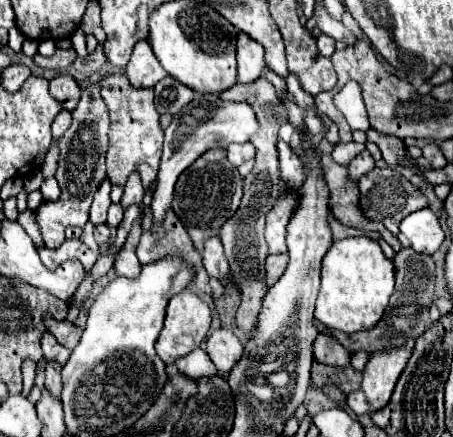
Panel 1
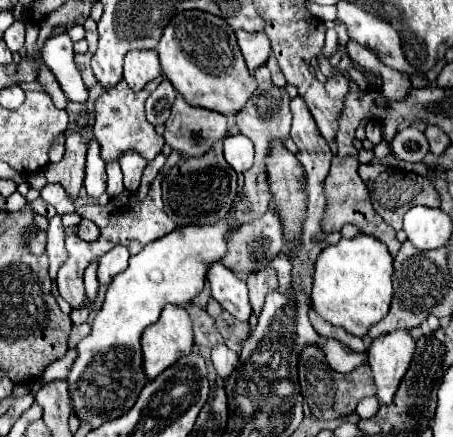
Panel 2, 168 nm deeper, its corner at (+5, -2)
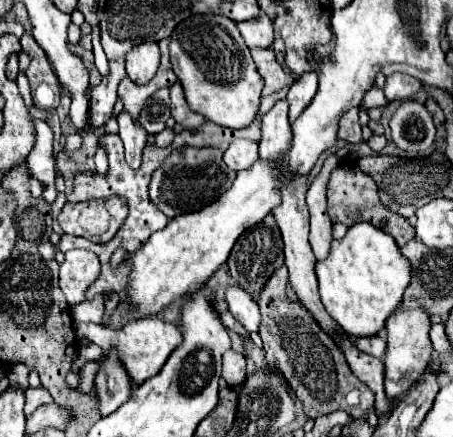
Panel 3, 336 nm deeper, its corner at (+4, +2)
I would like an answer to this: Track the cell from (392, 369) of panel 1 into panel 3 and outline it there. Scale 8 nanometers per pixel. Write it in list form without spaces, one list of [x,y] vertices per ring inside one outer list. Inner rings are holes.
[[[412,310],[412,312],[394,312],[384,326],[384,338],[386,338],[386,354],[384,354],[384,388],[388,398],[398,398],[404,392],[410,390],[412,384],[416,384],[424,370],[428,368],[428,362],[432,358],[432,342],[428,338],[430,330],[430,318],[426,312]]]

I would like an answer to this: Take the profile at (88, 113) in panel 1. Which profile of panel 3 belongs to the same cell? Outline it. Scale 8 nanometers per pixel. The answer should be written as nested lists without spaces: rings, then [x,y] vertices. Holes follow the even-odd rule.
[[[68,250],[64,262],[60,264],[60,288],[68,300],[68,306],[74,306],[84,300],[84,290],[100,274],[100,260],[90,250]]]

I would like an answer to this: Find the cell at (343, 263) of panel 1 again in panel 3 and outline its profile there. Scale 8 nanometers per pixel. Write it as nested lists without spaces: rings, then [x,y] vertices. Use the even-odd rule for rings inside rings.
[[[360,222],[348,228],[344,238],[332,242],[330,256],[316,262],[316,276],[322,304],[336,324],[352,338],[376,336],[402,300],[410,282],[410,264],[392,236]]]

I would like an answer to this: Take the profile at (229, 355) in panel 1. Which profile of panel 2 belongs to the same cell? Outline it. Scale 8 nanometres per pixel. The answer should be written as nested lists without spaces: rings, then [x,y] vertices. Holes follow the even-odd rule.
[[[221,344],[221,346],[215,346],[211,350],[211,362],[213,362],[217,374],[221,378],[227,378],[227,376],[231,376],[231,372],[235,370],[235,366],[239,364],[239,356],[233,350],[229,350],[227,346]]]

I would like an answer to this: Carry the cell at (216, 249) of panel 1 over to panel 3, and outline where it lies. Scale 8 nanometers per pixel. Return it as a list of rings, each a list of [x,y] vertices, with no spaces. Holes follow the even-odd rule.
[[[226,286],[224,292],[224,300],[228,304],[228,310],[232,312],[232,316],[250,332],[258,332],[258,322],[260,322],[260,312],[258,312],[258,304],[256,300],[252,300],[252,296],[248,292],[244,292],[244,288]]]

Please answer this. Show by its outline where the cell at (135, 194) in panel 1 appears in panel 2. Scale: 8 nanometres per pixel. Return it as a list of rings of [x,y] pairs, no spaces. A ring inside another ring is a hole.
[[[123,152],[123,156],[119,158],[119,164],[123,170],[125,188],[137,190],[141,184],[141,176],[147,166],[147,160],[143,160],[143,156],[139,156],[139,152]]]

